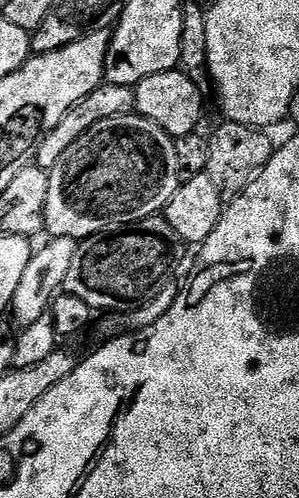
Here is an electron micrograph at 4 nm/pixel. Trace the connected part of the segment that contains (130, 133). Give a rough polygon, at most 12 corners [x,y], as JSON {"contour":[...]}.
{"contour":[[137,115],[94,123],[48,175],[44,227],[78,243],[157,216],[176,142]]}

